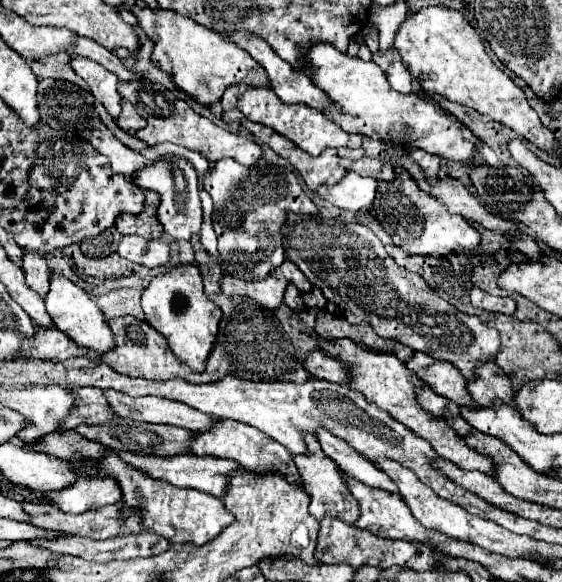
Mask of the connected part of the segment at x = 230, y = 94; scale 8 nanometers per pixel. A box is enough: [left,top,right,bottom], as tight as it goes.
[221,84,245,110]

